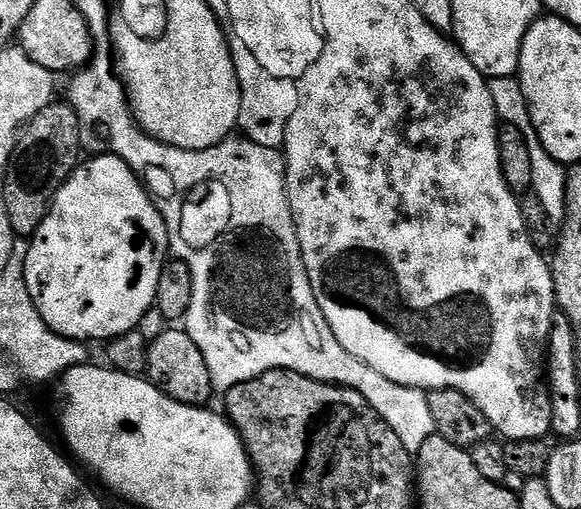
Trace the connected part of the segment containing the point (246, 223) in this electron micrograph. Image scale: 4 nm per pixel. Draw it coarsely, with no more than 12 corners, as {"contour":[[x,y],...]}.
{"contour":[[116,66],[66,101],[190,268],[213,391],[293,370],[362,395],[409,454],[428,395],[350,356],[310,284],[283,153],[141,130]]}

